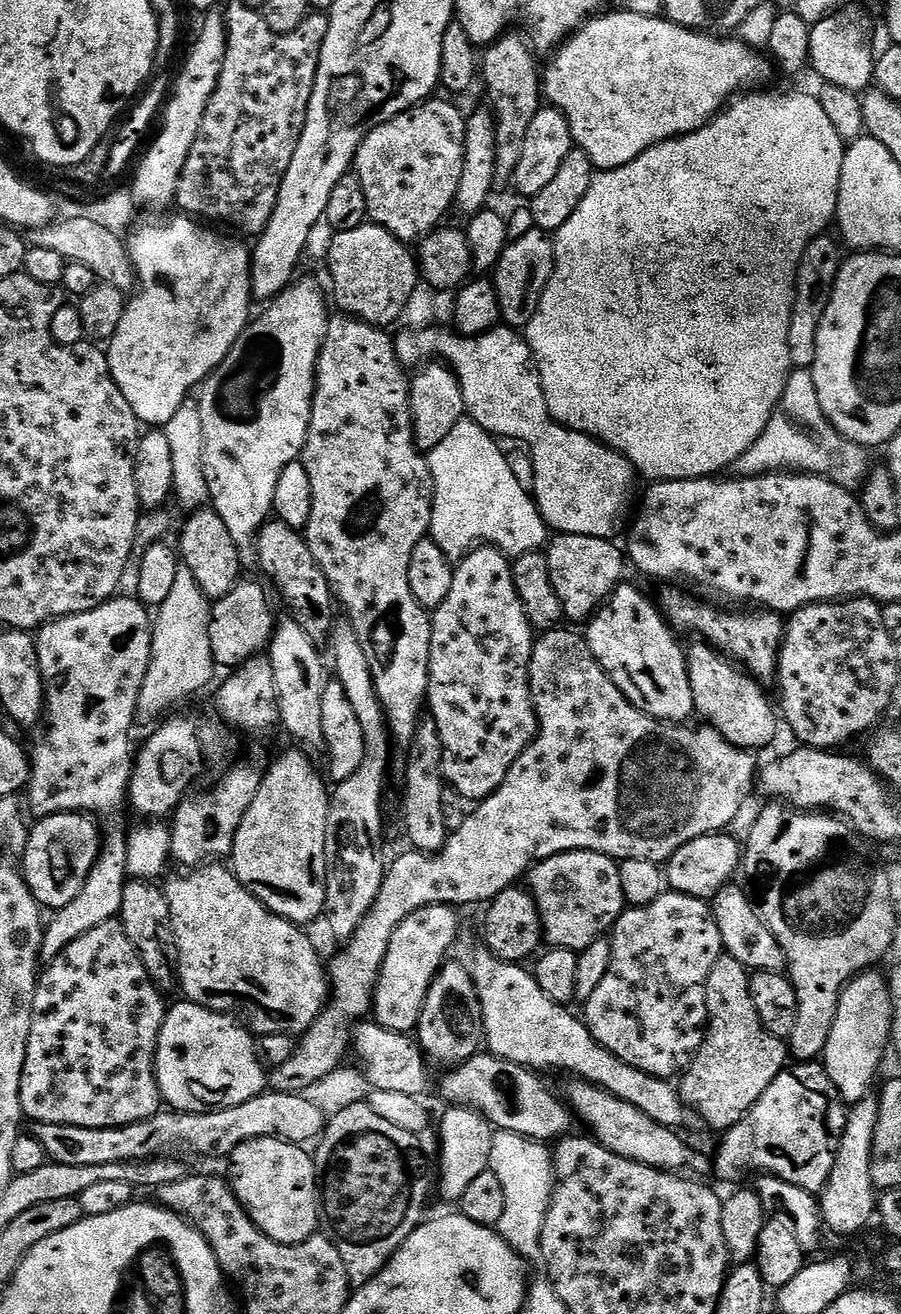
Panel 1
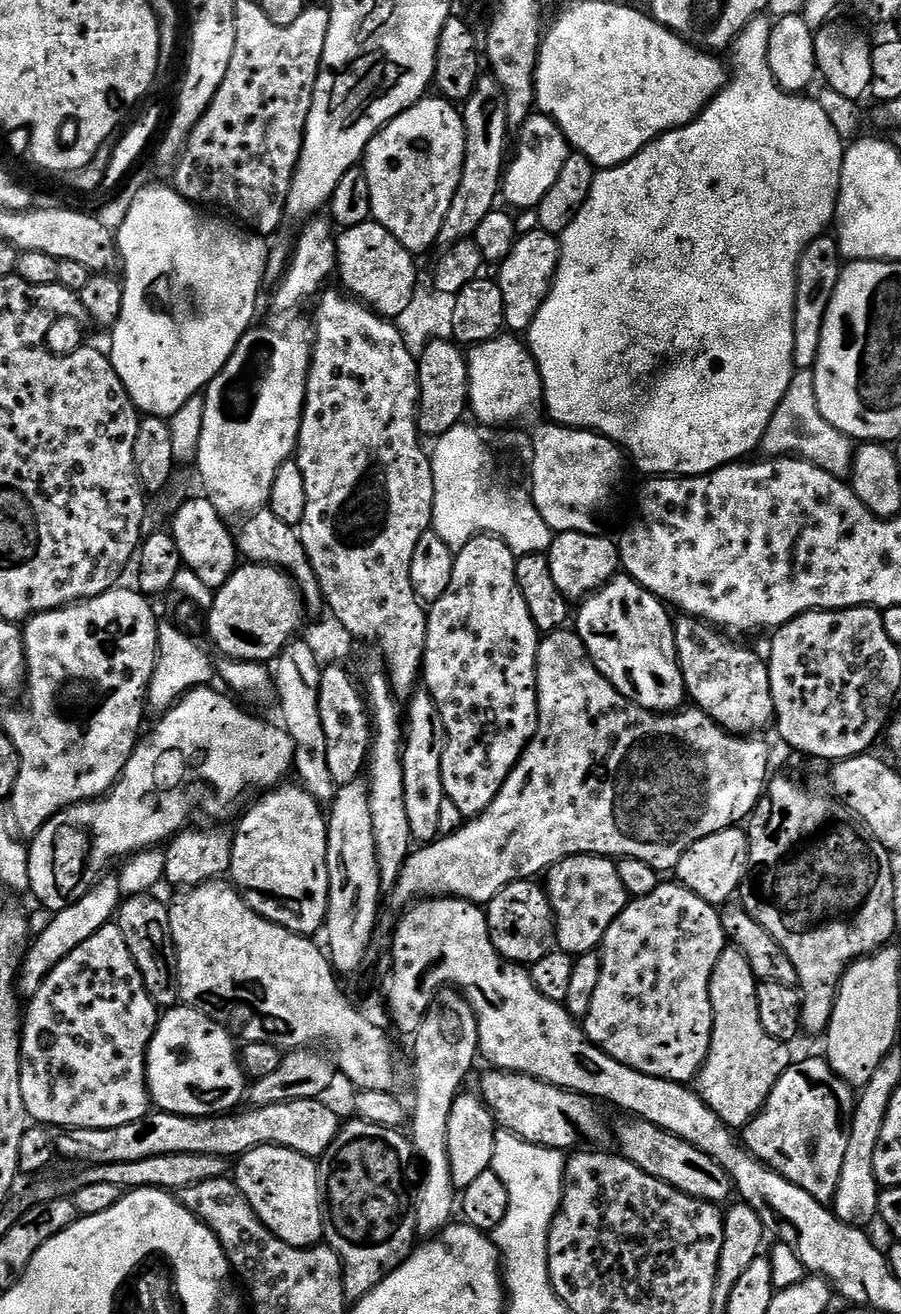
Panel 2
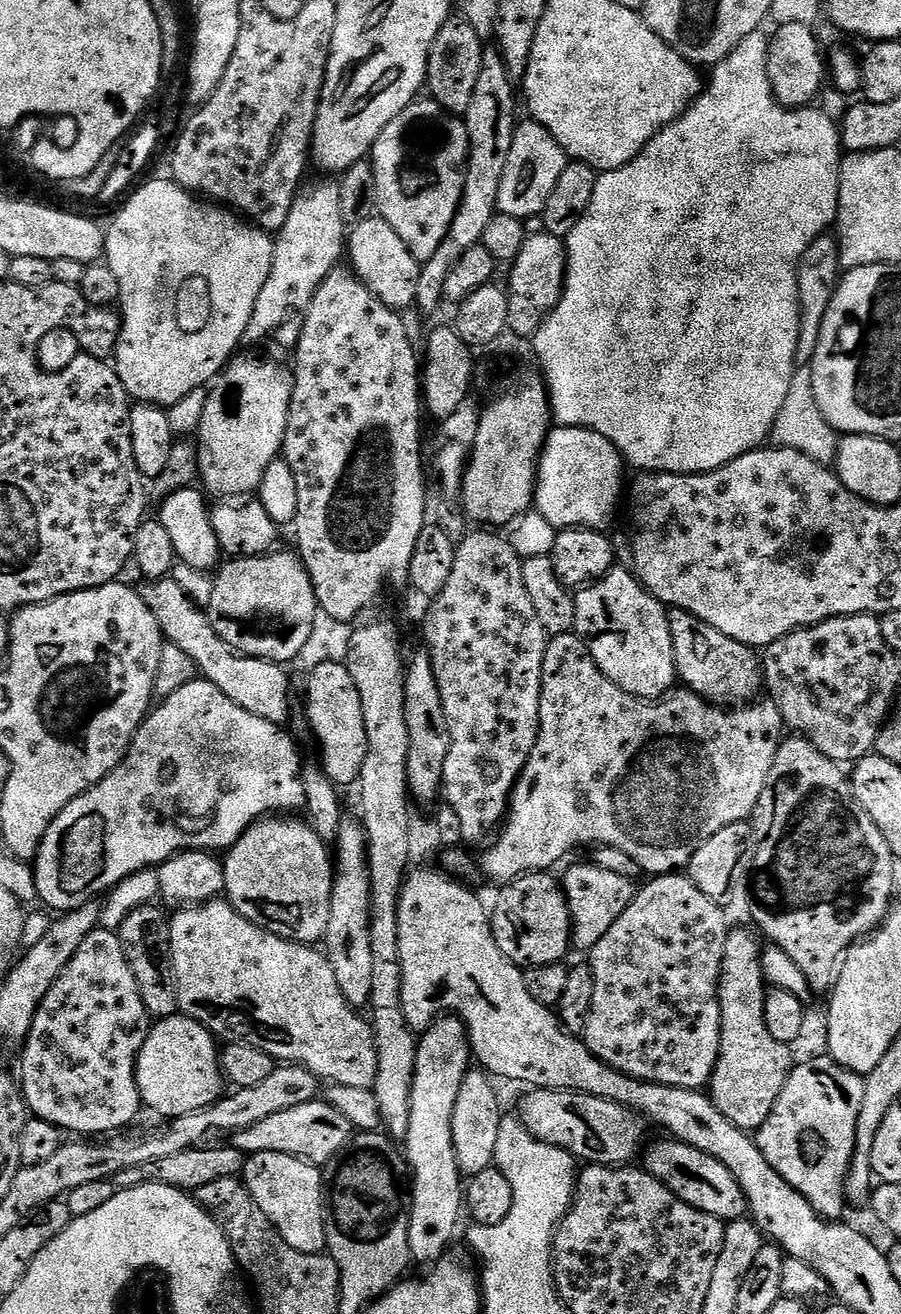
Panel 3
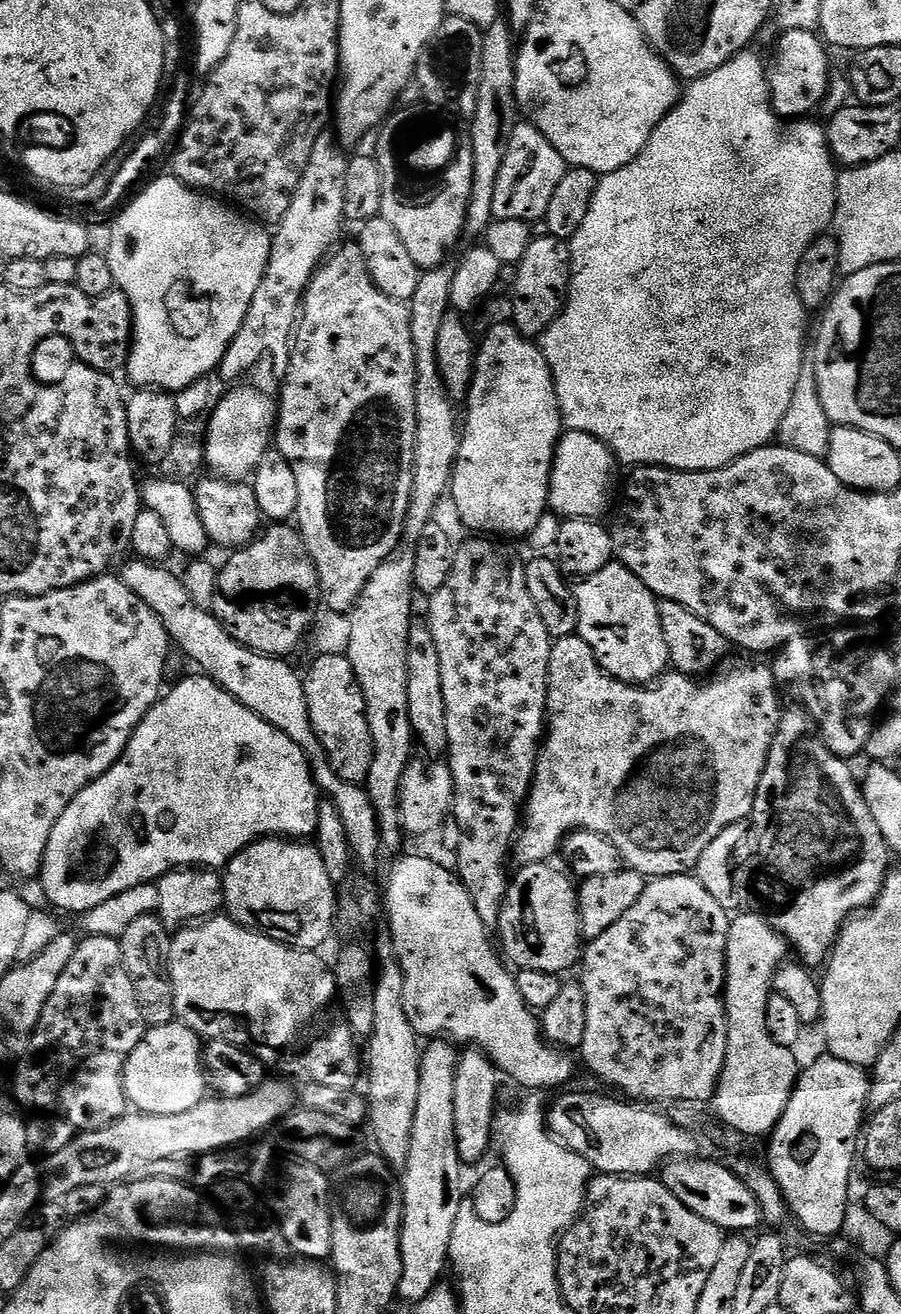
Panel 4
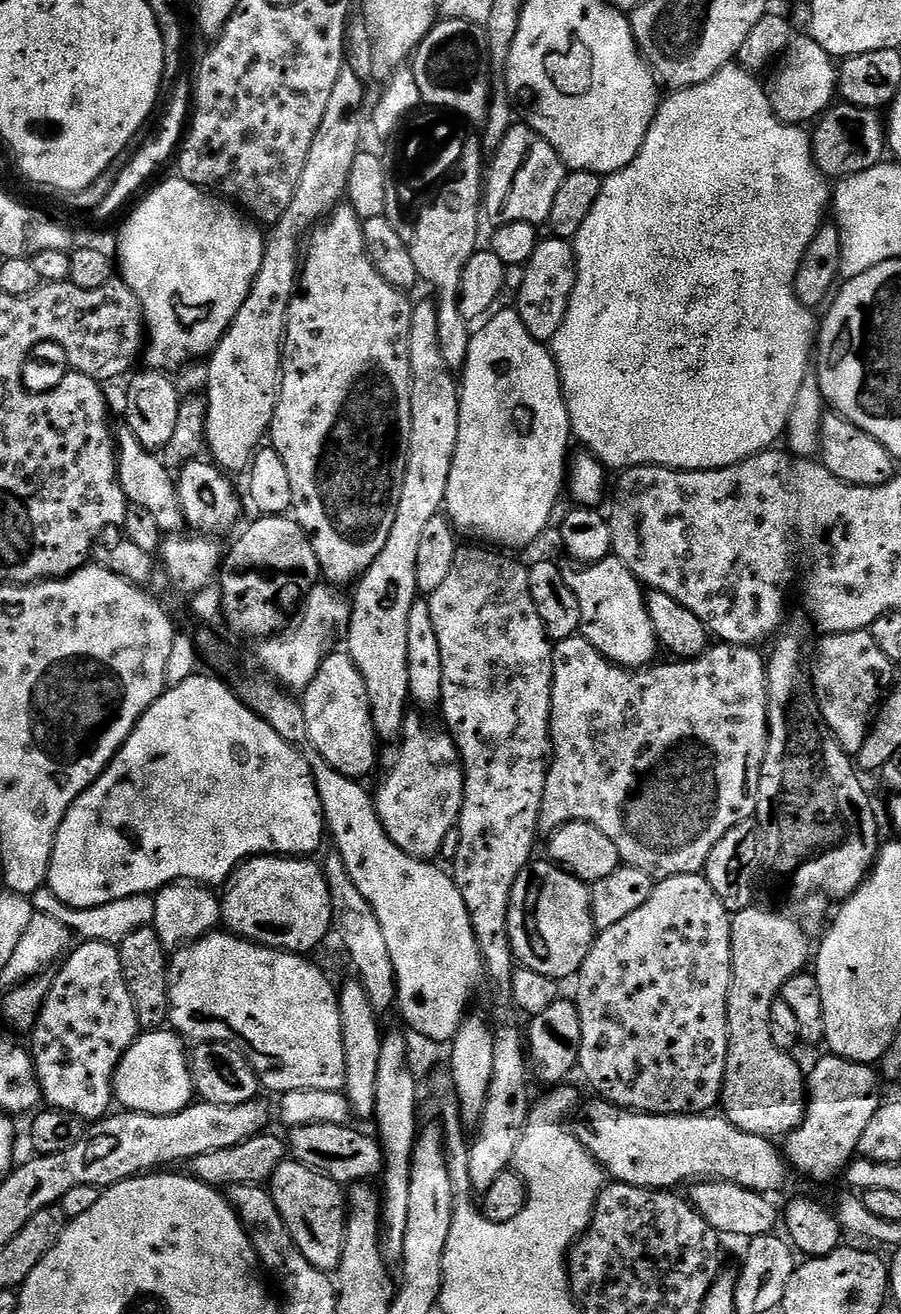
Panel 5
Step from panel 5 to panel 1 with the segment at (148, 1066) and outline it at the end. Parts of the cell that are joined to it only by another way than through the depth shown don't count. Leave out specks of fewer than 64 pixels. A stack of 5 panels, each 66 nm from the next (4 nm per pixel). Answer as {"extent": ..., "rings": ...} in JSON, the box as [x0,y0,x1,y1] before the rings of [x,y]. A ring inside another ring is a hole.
{"extent":[156,1002,270,1112],"rings":[[[183,1002],[184,1004],[176,1004],[167,1009],[162,1022],[162,1030],[158,1034],[158,1042],[156,1043],[156,1081],[160,1087],[160,1095],[163,1103],[169,1109],[177,1112],[217,1112],[218,1110],[230,1110],[230,1106],[242,1106],[242,1102],[250,1102],[250,1098],[254,1098],[258,1094],[262,1094],[269,1087],[270,1076],[266,1071],[264,1064],[260,1060],[260,1056],[256,1053],[257,1037],[243,1023],[239,1024],[235,1015],[227,1012],[215,1012],[206,1006],[198,1006],[191,1002]]]}

